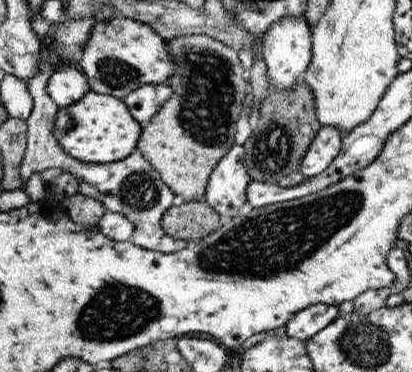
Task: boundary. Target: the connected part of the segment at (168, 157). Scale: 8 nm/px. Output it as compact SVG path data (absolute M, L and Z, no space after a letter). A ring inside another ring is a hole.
M205 34L175 36L166 39L167 51L177 65L177 70L167 83L173 88L173 96L161 106L161 110L142 125L142 136L139 138L137 151L151 162L163 181L174 195L179 195L185 202L202 200L207 194L210 175L214 172L213 164L218 164L230 150L213 150L213 148L231 148L237 116L241 112L241 100L245 99L245 80L241 56L232 46L219 42L218 39Z

